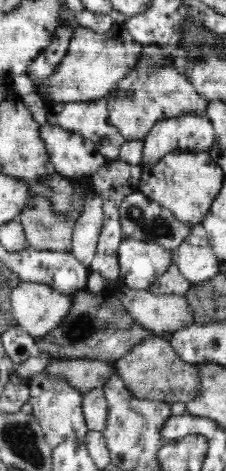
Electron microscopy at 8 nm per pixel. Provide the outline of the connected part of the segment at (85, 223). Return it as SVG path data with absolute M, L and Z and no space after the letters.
M96 195L88 203L88 207L76 216L73 225L71 252L86 267L89 267L90 261L94 259L94 251L101 232L103 218L101 205L101 198Z

